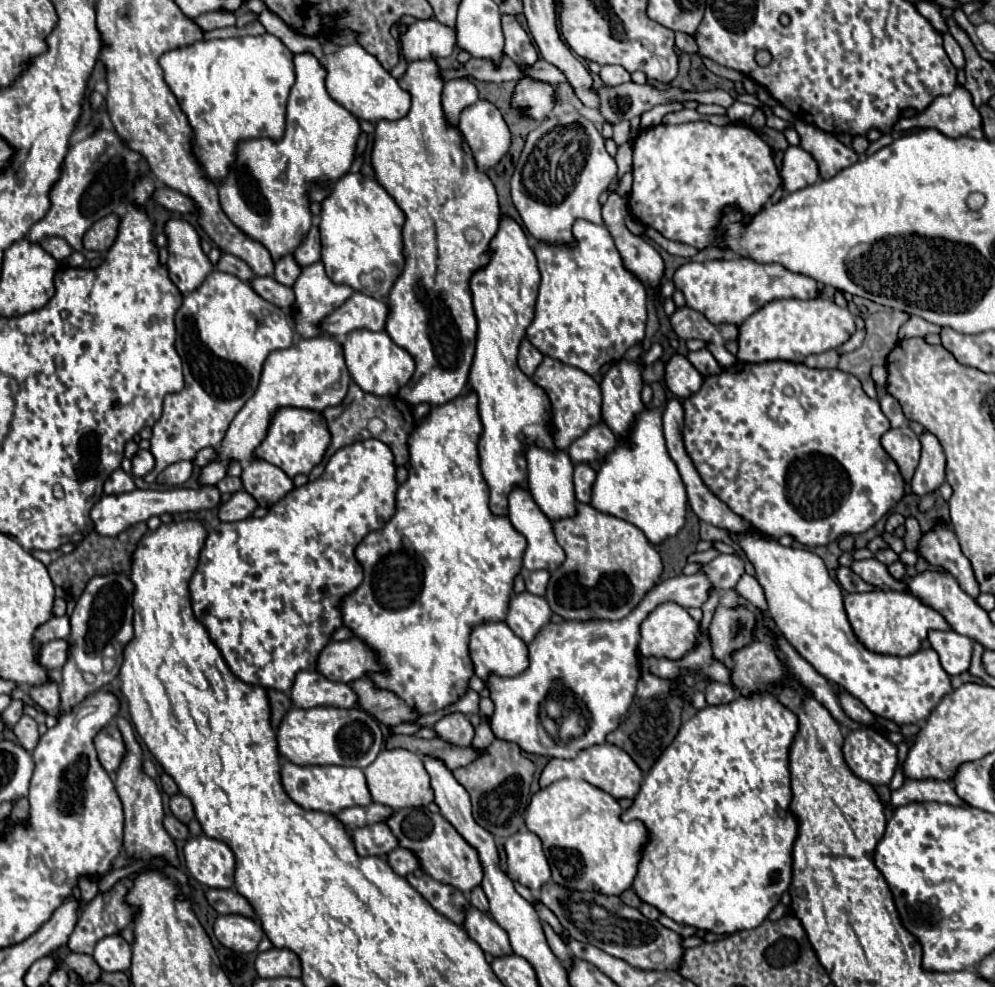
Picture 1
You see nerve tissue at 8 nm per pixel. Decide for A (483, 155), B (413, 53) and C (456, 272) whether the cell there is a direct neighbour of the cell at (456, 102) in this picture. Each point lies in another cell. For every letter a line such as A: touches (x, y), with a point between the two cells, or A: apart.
A: touches (464, 109)
B: apart
C: touches (442, 109)

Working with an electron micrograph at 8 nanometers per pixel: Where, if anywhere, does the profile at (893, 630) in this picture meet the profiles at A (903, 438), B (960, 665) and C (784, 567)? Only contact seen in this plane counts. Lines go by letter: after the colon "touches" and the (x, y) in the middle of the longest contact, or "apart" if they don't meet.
A: apart
B: touches (937, 629)
C: touches (862, 643)

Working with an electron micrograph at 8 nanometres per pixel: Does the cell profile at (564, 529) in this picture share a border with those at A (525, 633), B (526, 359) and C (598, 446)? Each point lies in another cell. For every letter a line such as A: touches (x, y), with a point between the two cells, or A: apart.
A: touches (548, 605)
B: apart
C: apart

